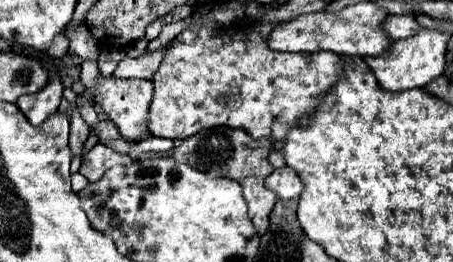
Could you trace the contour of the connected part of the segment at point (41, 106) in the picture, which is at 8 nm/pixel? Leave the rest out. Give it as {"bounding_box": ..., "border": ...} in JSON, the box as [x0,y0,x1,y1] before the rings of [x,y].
{"bounding_box":[17,74,63,126],"border":[[[55,74],[45,88],[41,88],[35,94],[29,96],[21,96],[17,100],[19,110],[27,116],[27,120],[35,126],[39,126],[47,116],[51,116],[53,112],[57,112],[59,104],[63,98],[63,82],[59,78],[59,74]]]}

